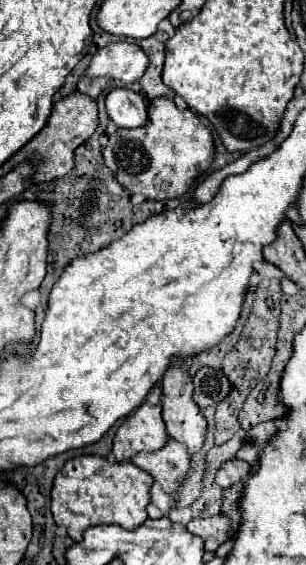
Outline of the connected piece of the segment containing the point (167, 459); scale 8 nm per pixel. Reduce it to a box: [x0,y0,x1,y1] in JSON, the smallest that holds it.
[132,438,190,514]

